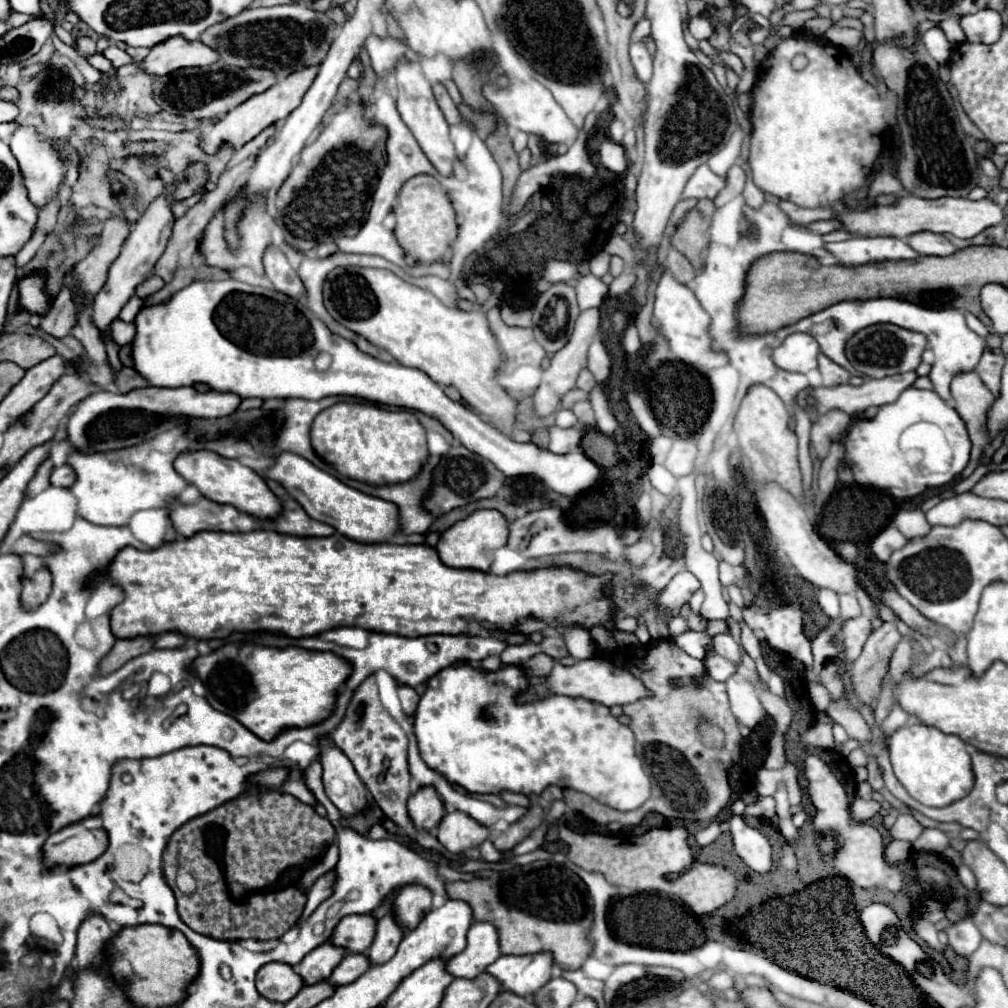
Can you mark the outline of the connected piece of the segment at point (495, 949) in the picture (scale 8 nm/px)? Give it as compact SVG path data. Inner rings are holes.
M475 922L467 934L467 948L449 960L447 970L457 978L475 978L499 956L501 950L497 928L491 922Z

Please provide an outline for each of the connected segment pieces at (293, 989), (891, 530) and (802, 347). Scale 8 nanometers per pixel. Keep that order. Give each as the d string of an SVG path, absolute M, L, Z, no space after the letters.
M269 962L257 972L257 990L273 1002L289 1002L303 988L303 978L291 964Z
M889 526L889 528L885 528L885 530L873 540L871 552L877 556L877 560L887 562L889 556L891 556L895 550L903 548L905 544L907 544L907 538L905 538L895 526Z
M795 332L789 334L781 346L773 350L773 362L789 372L809 372L817 368L819 344L811 334Z

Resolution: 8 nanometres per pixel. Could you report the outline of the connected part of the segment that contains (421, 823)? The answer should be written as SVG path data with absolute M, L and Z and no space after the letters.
M421 786L415 794L411 794L407 810L417 828L431 830L431 832L435 830L435 826L445 814L443 802L433 786Z

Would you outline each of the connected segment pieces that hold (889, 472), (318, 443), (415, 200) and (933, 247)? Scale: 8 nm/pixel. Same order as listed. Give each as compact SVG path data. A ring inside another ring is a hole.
M907 388L897 402L885 404L879 408L877 416L871 420L855 420L849 426L849 432L843 438L847 454L855 454L853 476L855 480L863 480L867 486L875 486L887 490L895 498L913 498L921 494L925 488L951 484L969 462L971 440L967 434L967 426L963 418L951 408L935 390L917 390Z
M337 402L313 420L313 450L341 476L369 486L403 484L413 480L427 462L425 430L409 410L385 410L375 404Z
M421 174L407 180L397 196L397 204L393 212L397 218L395 238L399 246L405 250L405 254L411 256L415 262L433 264L441 260L457 236L457 222L455 222L453 206L449 198L443 194L441 184L433 176Z
M917 232L907 238L907 244L919 254L949 256L949 254L957 252L957 248L943 234L933 234L933 232Z

